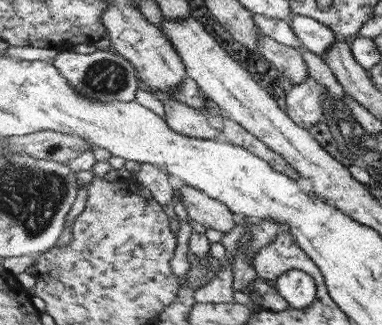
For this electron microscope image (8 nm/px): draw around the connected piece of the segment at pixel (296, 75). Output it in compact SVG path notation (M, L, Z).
M259 32L259 52L267 61L276 66L289 80L299 84L307 76L307 64L302 58L301 52L295 48L279 44L270 37Z

